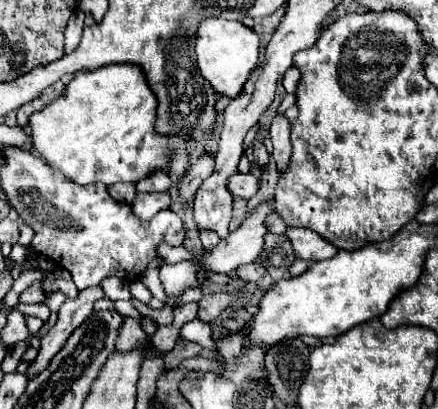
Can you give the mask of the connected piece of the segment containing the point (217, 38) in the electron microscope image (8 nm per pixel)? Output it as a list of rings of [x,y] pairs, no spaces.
[[[204,19],[198,27],[196,37],[196,57],[202,77],[212,85],[212,89],[228,99],[236,99],[242,93],[242,87],[248,75],[258,65],[258,35],[248,29],[244,23],[226,21],[226,19]]]

